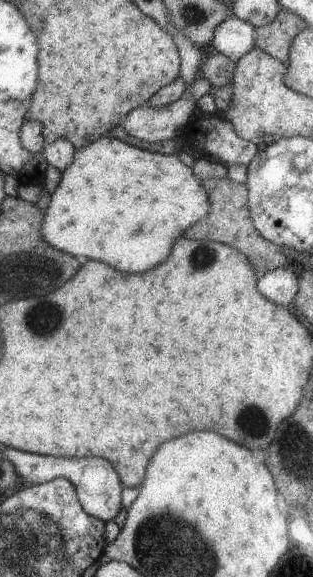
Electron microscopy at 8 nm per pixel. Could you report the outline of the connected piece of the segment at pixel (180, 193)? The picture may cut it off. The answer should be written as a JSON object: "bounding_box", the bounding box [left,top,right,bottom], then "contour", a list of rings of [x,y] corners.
{"bounding_box":[42,137,211,273],"contour":[[[101,137],[99,141],[77,149],[73,163],[62,173],[45,211],[42,236],[63,253],[99,259],[113,269],[127,273],[149,271],[169,257],[173,243],[185,229],[211,212],[209,194],[199,180],[194,170],[181,162],[177,153],[149,153],[127,145],[125,141]]]}

